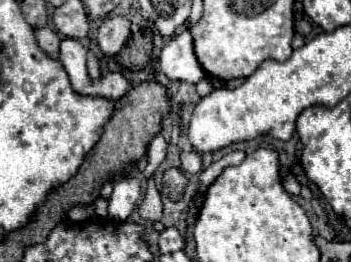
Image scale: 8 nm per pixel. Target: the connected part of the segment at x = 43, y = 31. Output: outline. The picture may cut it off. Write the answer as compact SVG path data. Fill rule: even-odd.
M44 26L44 28L40 28L40 30L36 32L36 38L38 38L40 48L42 48L44 52L48 52L50 56L56 58L58 46L60 46L60 40L62 40L60 34L58 34L52 26Z

